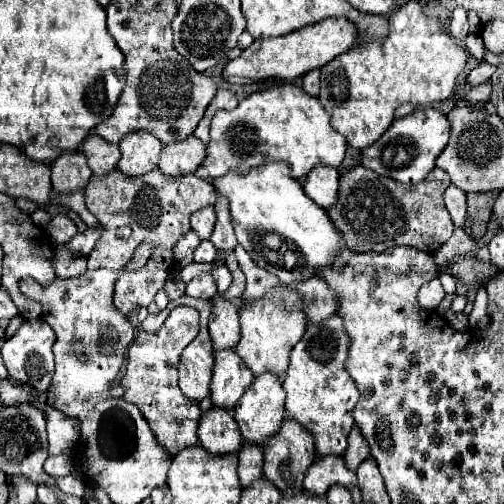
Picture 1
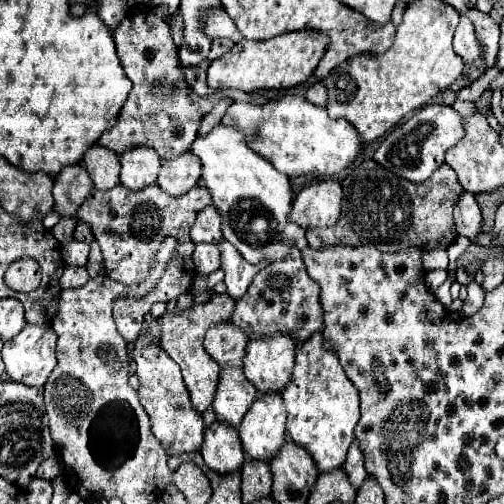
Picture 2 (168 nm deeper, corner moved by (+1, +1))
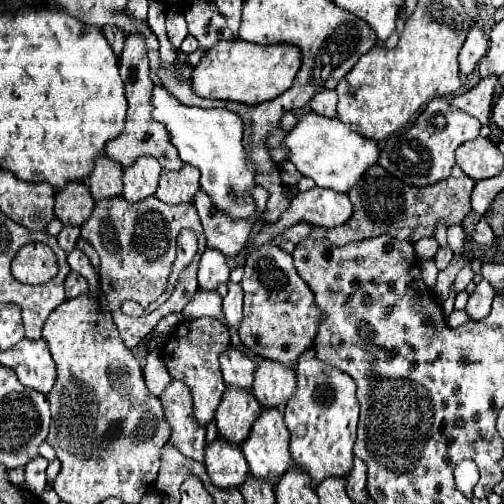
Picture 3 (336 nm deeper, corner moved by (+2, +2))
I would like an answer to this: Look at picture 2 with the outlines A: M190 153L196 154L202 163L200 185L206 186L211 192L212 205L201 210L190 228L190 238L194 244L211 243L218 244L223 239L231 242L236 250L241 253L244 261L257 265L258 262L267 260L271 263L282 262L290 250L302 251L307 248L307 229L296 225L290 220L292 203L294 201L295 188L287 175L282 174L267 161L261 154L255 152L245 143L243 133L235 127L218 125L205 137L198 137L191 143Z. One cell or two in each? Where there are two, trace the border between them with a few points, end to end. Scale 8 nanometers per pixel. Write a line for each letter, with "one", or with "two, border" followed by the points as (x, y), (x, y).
A: two, border (212, 205), (221, 218), (221, 232), (224, 238)

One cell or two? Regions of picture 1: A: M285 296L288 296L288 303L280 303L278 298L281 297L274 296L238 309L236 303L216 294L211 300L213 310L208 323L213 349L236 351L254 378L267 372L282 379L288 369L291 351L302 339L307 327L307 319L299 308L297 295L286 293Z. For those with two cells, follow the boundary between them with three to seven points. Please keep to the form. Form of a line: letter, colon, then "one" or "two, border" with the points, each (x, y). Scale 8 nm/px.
A: two, border (239, 309), (240, 338), (234, 349)

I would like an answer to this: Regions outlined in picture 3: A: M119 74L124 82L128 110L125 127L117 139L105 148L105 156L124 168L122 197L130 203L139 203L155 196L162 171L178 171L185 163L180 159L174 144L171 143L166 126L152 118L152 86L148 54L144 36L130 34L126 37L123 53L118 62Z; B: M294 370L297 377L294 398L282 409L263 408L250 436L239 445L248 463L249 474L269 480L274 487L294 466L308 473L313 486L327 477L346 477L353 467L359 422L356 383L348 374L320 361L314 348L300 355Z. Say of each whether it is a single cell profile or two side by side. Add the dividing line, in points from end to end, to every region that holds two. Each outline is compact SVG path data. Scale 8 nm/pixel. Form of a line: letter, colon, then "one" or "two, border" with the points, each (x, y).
A: two, border (124, 168), (140, 156), (149, 155), (163, 169)
B: two, border (282, 409), (283, 422), (290, 436), (288, 449), (294, 465)

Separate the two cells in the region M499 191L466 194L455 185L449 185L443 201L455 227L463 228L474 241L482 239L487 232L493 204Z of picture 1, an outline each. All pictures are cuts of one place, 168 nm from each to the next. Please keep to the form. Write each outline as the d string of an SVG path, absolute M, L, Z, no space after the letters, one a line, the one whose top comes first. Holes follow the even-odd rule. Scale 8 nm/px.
M449 185L444 192L443 201L450 213L455 227L463 228L469 218L467 210L467 194L455 185Z
M499 191L476 192L467 194L469 218L463 229L474 241L482 239L487 232L493 204Z

